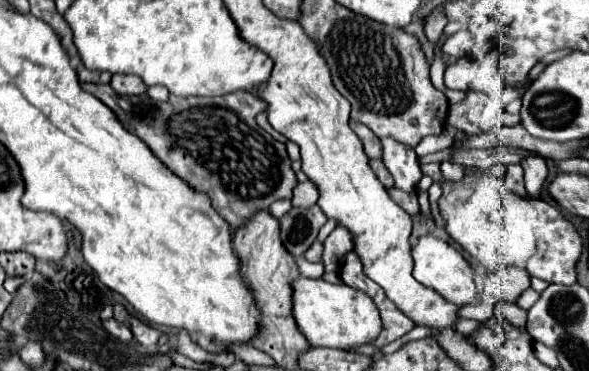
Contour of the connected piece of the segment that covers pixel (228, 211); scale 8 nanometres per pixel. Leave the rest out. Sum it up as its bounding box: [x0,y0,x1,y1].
[83,84,297,230]

